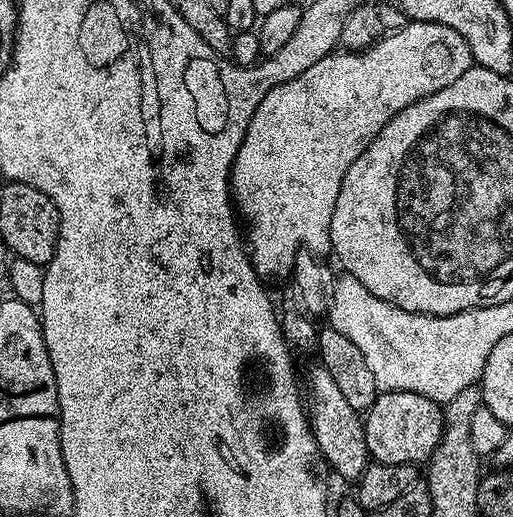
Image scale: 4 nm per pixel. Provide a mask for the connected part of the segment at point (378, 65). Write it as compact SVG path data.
M414 20L402 24L397 31L390 32L388 36L382 36L376 44L364 48L361 52L334 50L328 56L319 58L319 62L315 62L315 66L303 70L303 74L299 74L299 78L291 78L282 84L276 84L270 92L262 95L257 108L253 109L253 117L247 126L247 134L239 146L239 154L235 154L233 172L229 175L229 187L233 193L235 211L247 229L249 261L262 281L270 282L269 280L277 280L280 276L288 277L292 273L293 263L298 252L302 250L322 258L328 257L332 253L331 214L335 214L335 198L339 198L339 190L343 186L343 178L347 174L347 170L351 170L351 162L355 162L355 158L359 158L359 154L363 154L363 150L367 150L367 146L371 146L371 142L375 142L379 130L383 130L383 126L387 122L391 122L391 118L395 118L395 114L399 114L399 110L443 90L443 86L451 86L451 82L455 82L455 78L467 74L467 70L472 67L474 67L473 55L467 42L458 32L451 30L451 26L443 26L426 20Z

